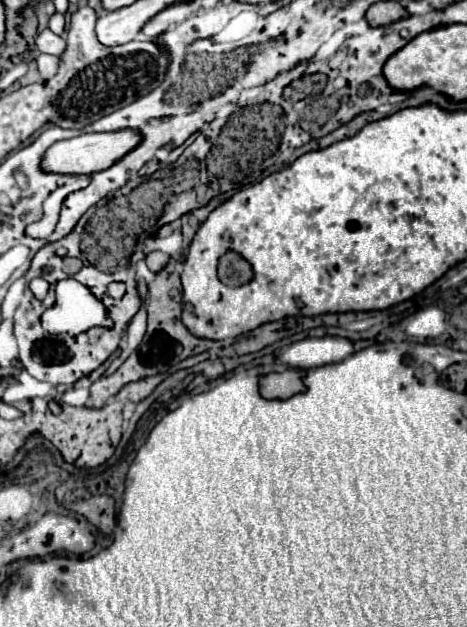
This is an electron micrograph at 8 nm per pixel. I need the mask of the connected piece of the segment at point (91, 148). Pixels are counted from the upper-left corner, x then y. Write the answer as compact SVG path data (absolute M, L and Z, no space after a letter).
M122 128L116 132L92 132L92 134L80 134L76 138L60 140L52 144L46 154L42 156L40 168L42 172L54 172L54 174L94 174L108 170L116 162L120 162L126 154L130 154L138 144L142 142L142 134L132 128Z

